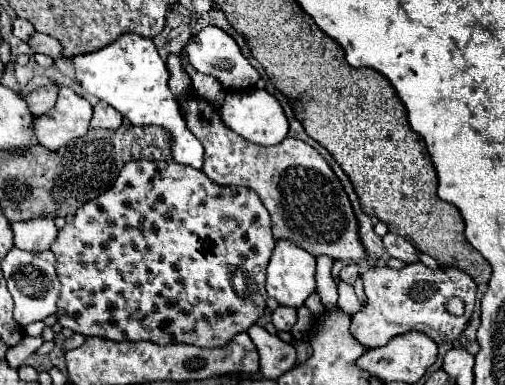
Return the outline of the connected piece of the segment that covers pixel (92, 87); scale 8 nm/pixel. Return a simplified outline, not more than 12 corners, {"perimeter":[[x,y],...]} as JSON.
{"perimeter":[[139,34],[73,58],[77,80],[133,126],[171,134],[175,162],[203,146],[167,88],[167,66]]}

